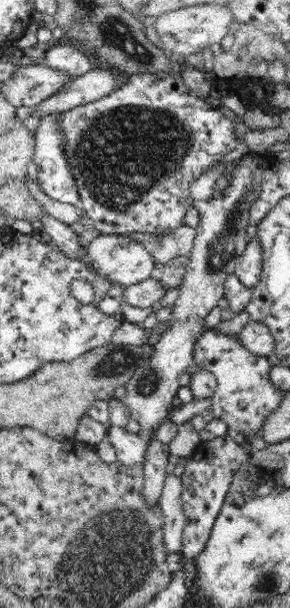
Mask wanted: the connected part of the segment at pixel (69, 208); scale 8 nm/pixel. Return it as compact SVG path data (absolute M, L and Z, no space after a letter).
M29 179L27 181L27 186L33 199L39 202L45 213L51 218L70 227L74 224L81 223L85 211L80 205L66 204L50 198L40 188L39 184L36 184L36 182L32 182Z

